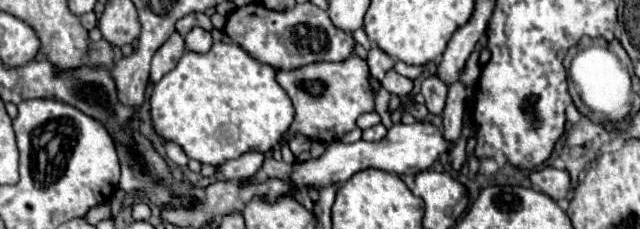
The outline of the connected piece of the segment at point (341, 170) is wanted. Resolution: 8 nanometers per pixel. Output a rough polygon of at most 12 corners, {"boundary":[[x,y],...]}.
{"boundary":[[396,123],[378,143],[334,141],[294,163],[306,189],[374,167],[412,175],[448,151],[434,123]]}

